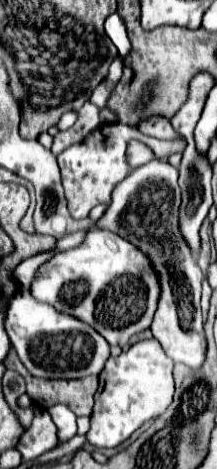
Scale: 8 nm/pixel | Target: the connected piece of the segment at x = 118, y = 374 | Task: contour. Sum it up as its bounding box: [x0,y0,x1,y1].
[88,339,174,447]

